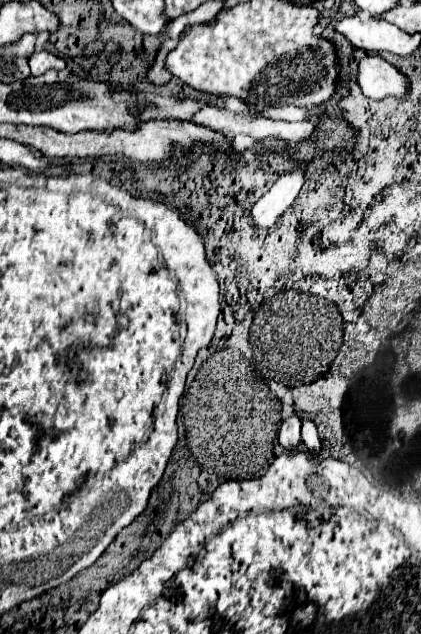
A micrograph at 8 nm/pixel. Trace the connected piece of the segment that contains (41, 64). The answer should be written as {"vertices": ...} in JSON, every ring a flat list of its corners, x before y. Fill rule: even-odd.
{"vertices":[[48,51,34,53,34,55,28,59,28,63,30,63,30,69,32,69,32,75,34,75,34,77,38,77,38,75,46,73,48,69,62,71,62,69,66,67,66,63,64,63,64,59,62,59,62,57,56,57,56,55,48,53]]}

